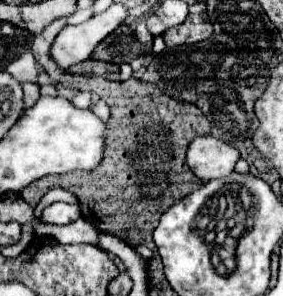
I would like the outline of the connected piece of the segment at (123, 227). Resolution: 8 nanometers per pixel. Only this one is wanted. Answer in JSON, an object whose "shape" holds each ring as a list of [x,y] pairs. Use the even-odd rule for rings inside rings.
{"shape":[[[61,17],[45,27],[35,37],[31,51],[37,63],[49,73],[55,83],[97,93],[105,103],[113,107],[107,121],[109,133],[105,137],[105,157],[95,171],[41,177],[33,181],[33,185],[25,187],[21,191],[21,197],[25,197],[25,201],[35,207],[49,189],[63,187],[79,199],[83,217],[91,221],[99,231],[113,233],[127,245],[145,243],[147,247],[153,247],[151,235],[161,213],[165,213],[165,209],[175,205],[181,197],[197,191],[203,185],[201,179],[195,177],[185,163],[185,151],[193,137],[207,135],[211,131],[211,125],[197,105],[177,101],[151,83],[143,83],[133,77],[129,81],[109,81],[103,77],[73,75],[61,71],[61,67],[51,59],[51,43],[65,25],[67,17]]]}

